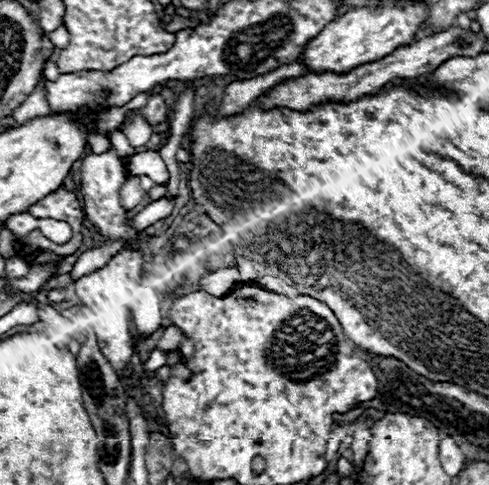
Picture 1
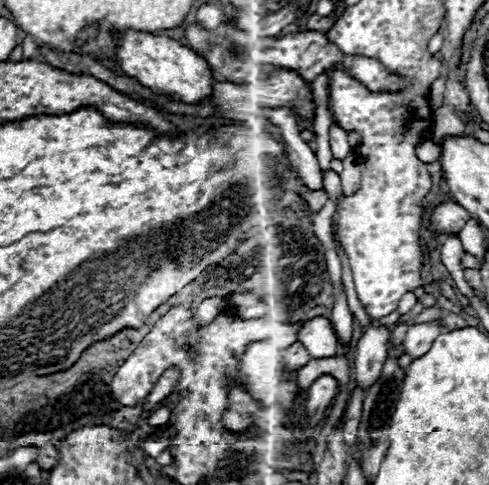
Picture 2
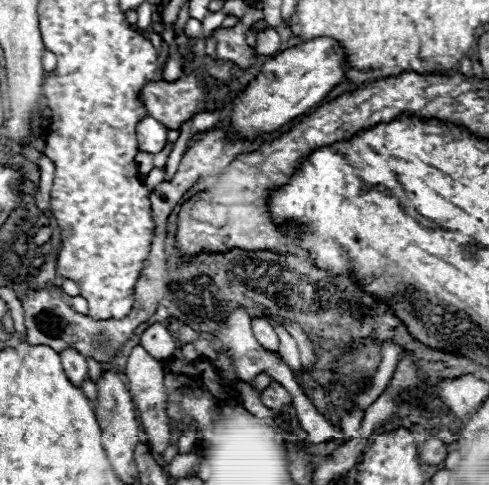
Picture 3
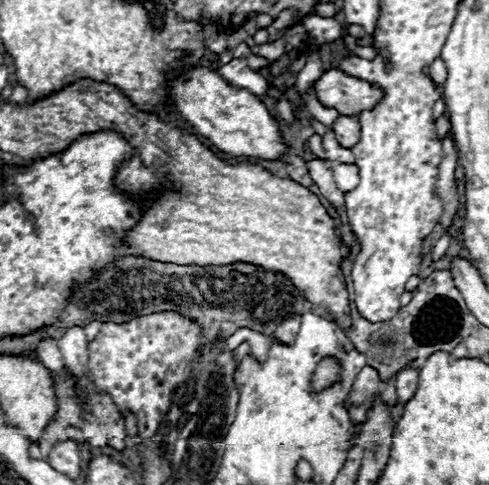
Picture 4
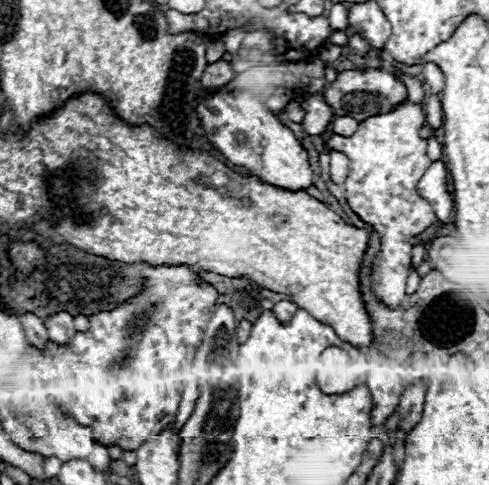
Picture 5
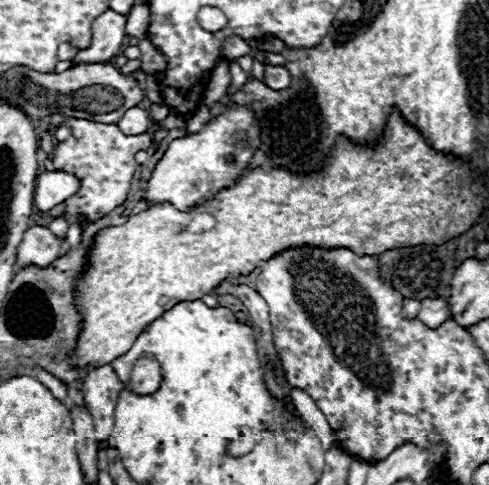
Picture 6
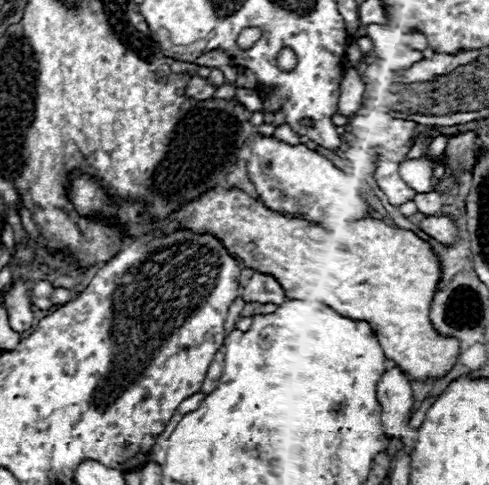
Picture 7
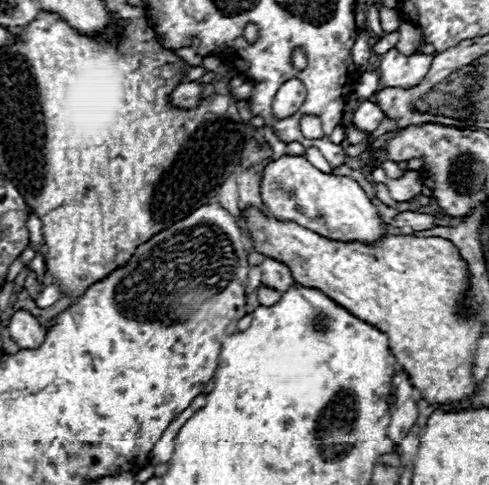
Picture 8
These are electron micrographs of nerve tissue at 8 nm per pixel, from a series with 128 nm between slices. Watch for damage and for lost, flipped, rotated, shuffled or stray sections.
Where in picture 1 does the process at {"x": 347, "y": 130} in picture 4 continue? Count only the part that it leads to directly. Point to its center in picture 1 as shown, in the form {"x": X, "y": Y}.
{"x": 149, "y": 164}

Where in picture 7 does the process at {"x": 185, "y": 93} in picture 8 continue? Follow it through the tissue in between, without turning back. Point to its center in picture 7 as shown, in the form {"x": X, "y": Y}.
{"x": 199, "y": 88}

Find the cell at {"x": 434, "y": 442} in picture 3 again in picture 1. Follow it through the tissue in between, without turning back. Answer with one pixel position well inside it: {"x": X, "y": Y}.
{"x": 452, "y": 460}

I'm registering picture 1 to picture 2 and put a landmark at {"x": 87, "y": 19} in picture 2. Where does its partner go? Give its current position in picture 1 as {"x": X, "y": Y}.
{"x": 405, "y": 14}

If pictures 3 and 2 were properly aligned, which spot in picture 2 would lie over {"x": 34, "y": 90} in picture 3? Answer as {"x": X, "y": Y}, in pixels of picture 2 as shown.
{"x": 452, "y": 83}

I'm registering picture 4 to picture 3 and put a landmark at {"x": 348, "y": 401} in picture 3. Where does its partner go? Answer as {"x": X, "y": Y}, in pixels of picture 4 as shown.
{"x": 139, "y": 402}

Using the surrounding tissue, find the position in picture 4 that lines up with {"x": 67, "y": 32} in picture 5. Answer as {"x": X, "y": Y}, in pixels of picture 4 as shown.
{"x": 73, "y": 34}

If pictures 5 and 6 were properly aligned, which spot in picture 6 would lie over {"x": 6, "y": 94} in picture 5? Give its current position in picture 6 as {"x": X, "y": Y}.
{"x": 478, "y": 93}

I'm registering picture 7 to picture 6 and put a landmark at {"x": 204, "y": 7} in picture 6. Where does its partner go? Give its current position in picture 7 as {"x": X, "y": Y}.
{"x": 283, "y": 12}

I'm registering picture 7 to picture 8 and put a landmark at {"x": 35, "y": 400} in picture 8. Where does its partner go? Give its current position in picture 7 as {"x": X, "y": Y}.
{"x": 39, "y": 403}

